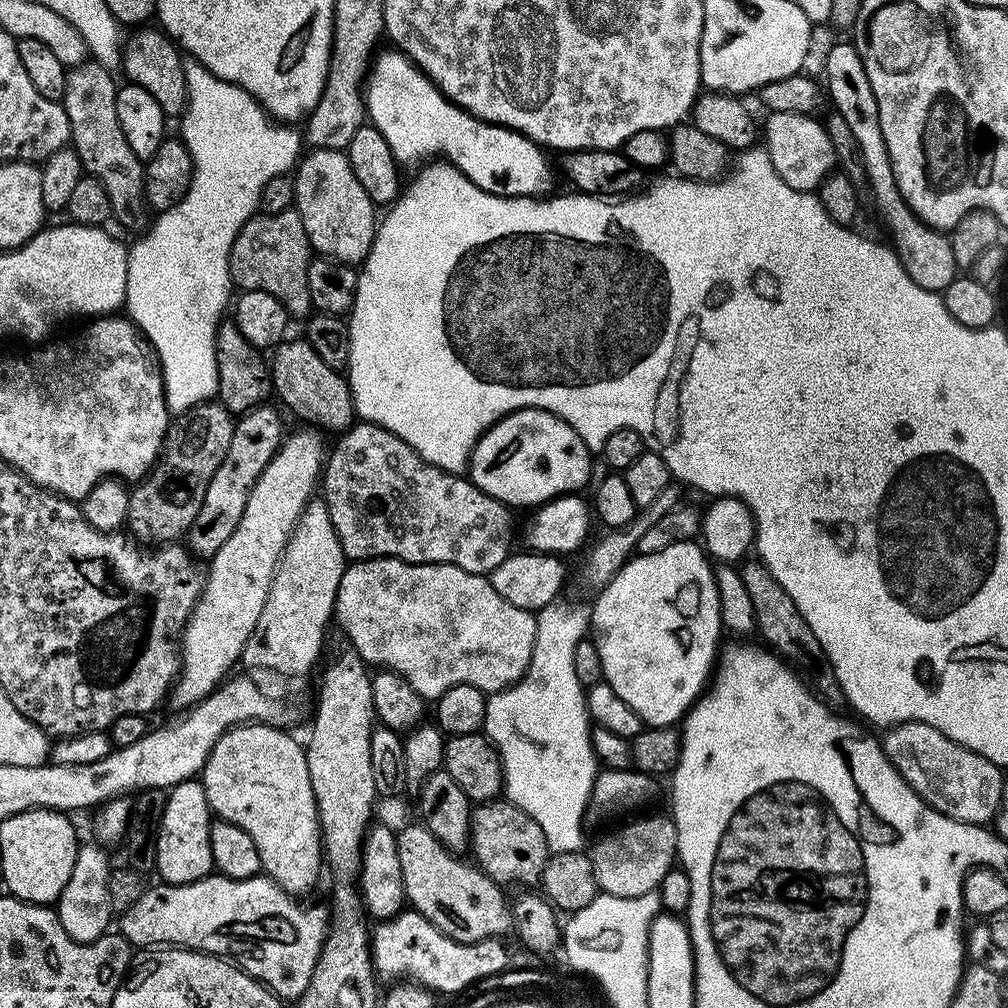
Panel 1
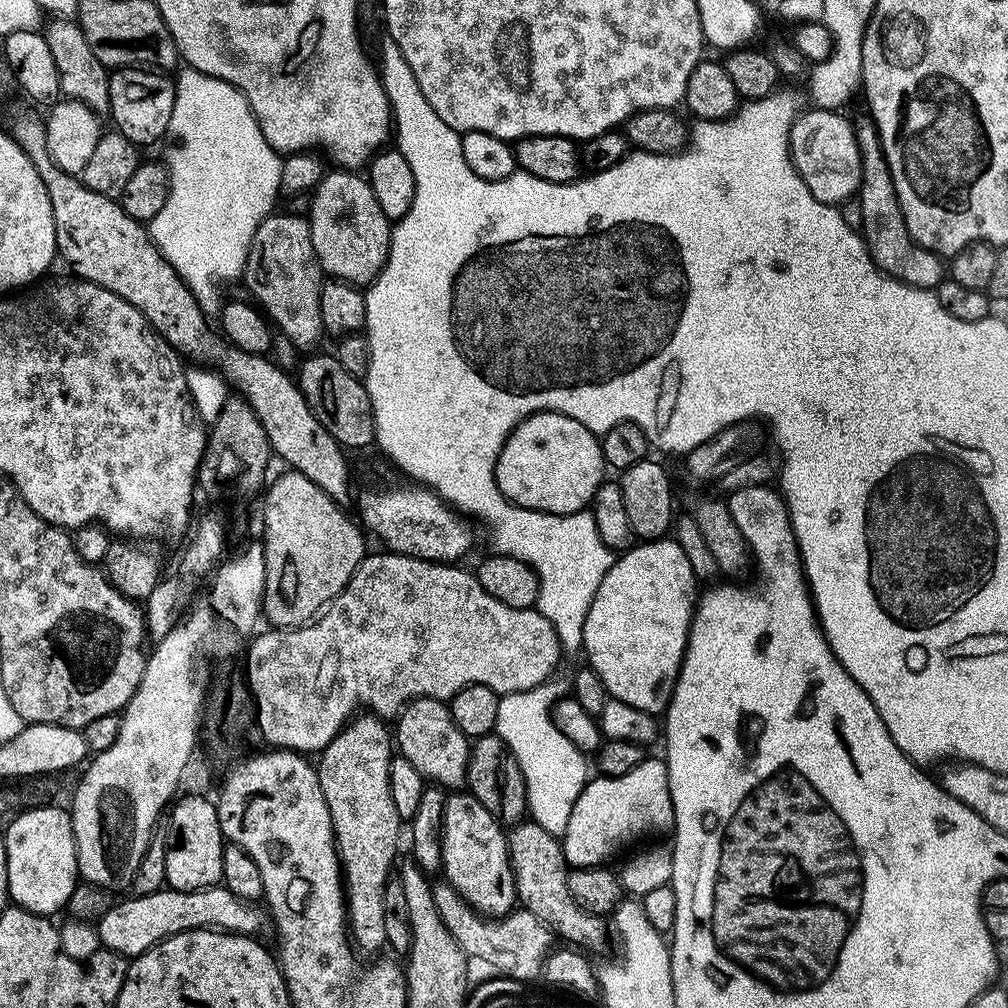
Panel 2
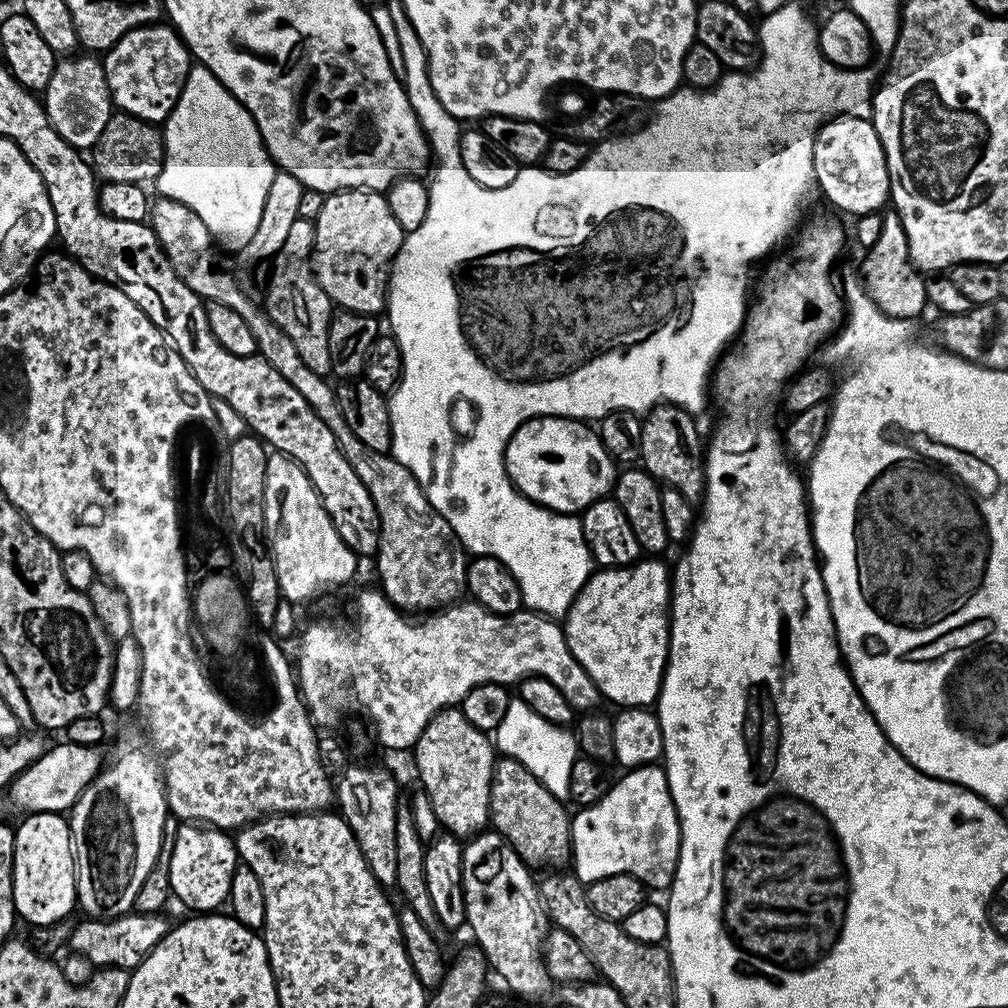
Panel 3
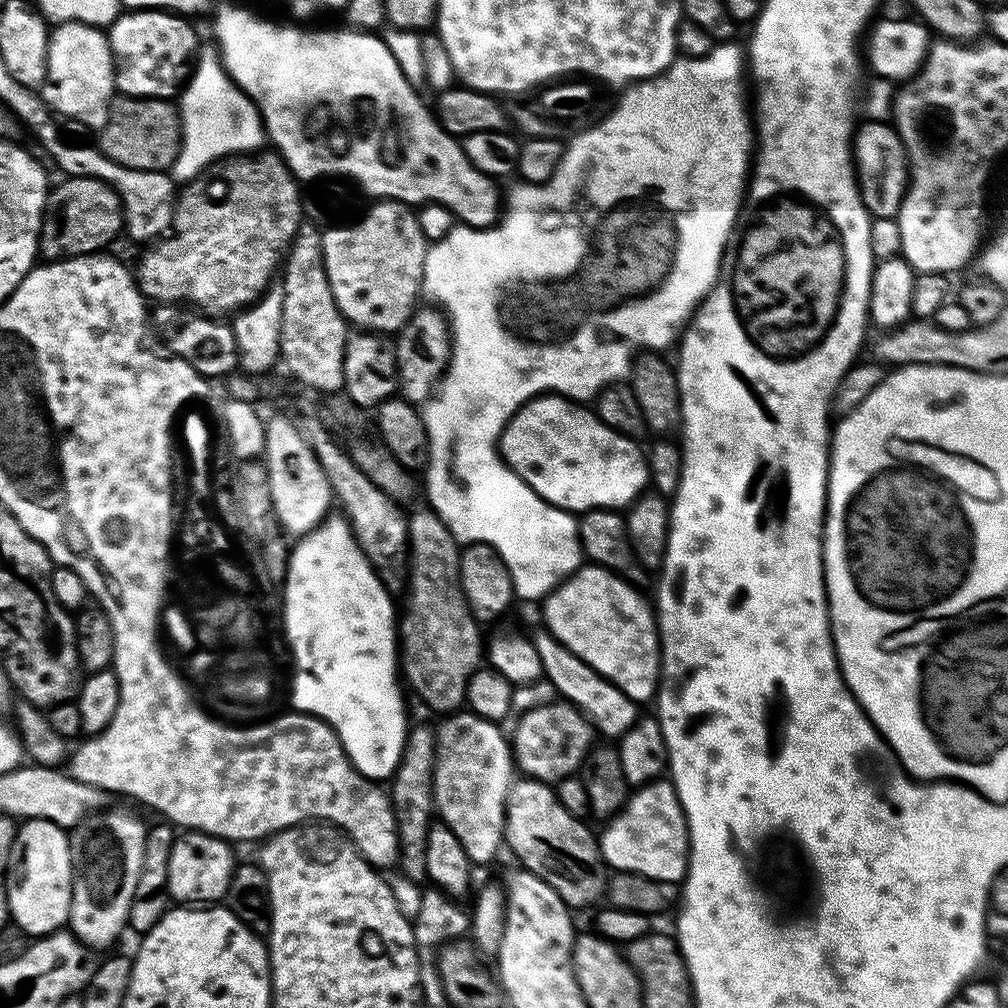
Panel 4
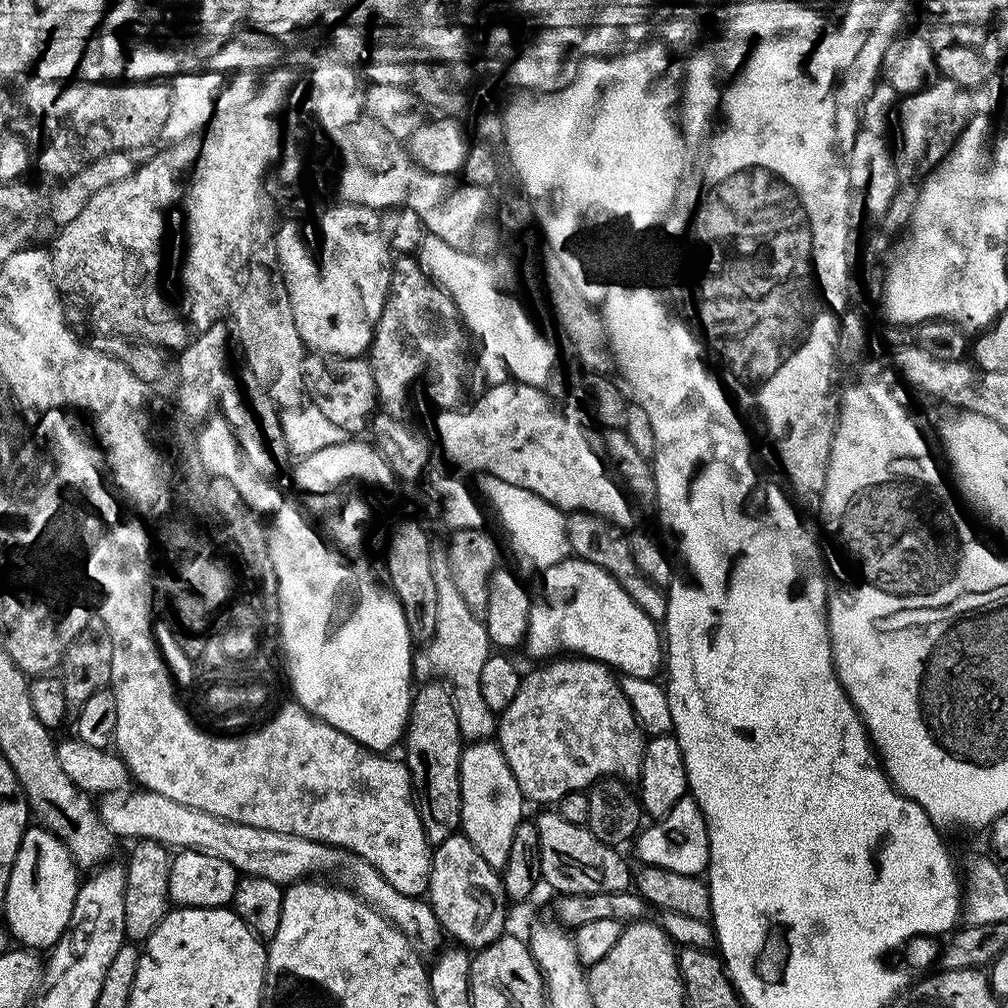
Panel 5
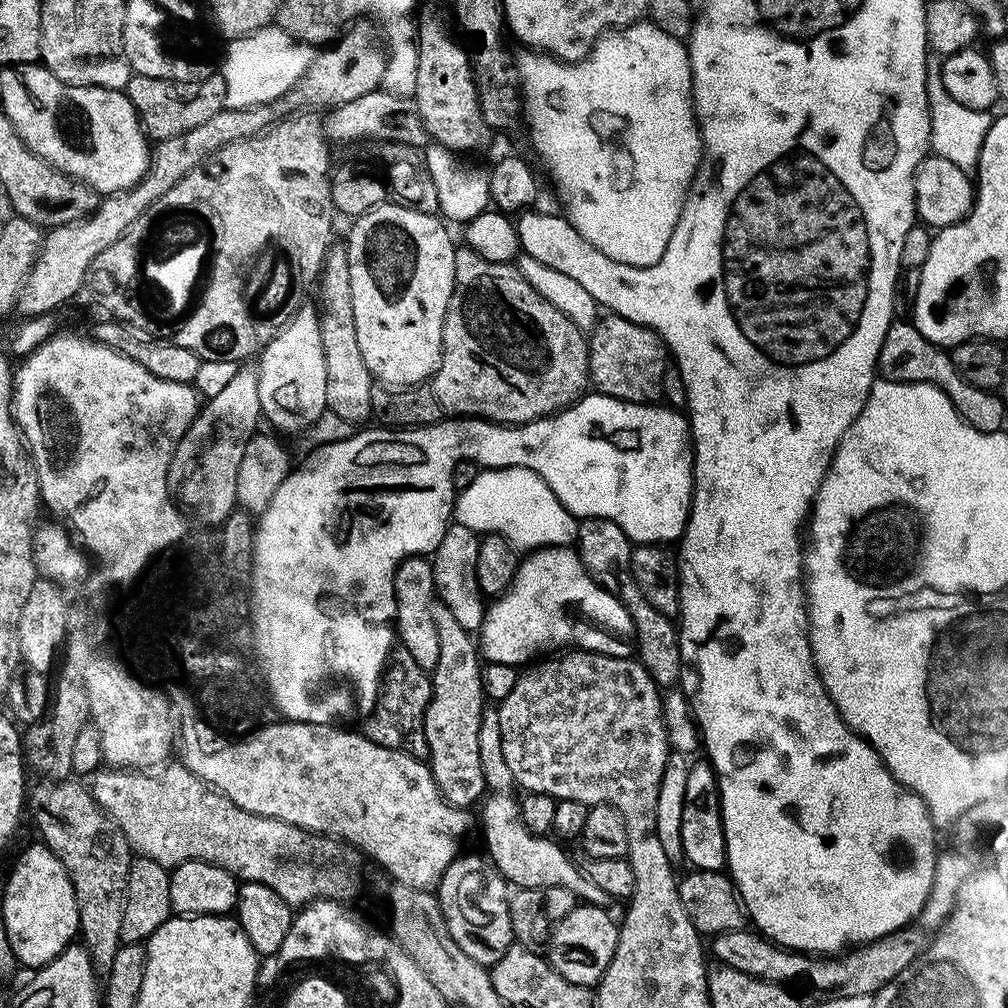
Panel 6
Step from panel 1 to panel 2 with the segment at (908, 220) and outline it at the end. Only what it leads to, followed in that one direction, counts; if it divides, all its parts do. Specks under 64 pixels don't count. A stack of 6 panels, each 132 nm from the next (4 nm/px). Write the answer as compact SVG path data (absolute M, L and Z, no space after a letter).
M871 115L855 117L852 129L858 142L858 154L862 158L862 178L858 199L862 206L862 239L868 246L872 260L881 272L909 284L911 288L936 290L946 279L946 264L941 257L928 248L923 248L910 234L904 221L902 206L894 190L894 178L882 150L880 135Z

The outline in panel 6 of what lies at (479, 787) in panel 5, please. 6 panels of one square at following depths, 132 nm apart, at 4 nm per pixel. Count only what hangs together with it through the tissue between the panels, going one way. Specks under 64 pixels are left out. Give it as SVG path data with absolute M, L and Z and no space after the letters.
M492 794L483 801L480 824L484 827L484 844L488 847L487 859L501 873L509 885L516 888L545 888L562 886L575 894L577 901L604 906L610 897L589 878L583 867L579 868L555 839L536 835L520 820L519 803L508 794Z

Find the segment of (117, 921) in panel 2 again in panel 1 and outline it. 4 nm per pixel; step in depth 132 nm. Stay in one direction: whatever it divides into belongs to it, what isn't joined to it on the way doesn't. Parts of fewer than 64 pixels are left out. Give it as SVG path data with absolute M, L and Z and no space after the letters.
M209 874L189 884L166 884L160 882L157 885L157 888L152 888L152 886L145 887L141 897L129 909L119 913L118 920L120 920L120 928L118 928L118 932L119 935L125 936L129 944L133 946L179 946L182 948L191 948L198 952L206 952L221 958L235 958L238 961L239 967L243 968L249 976L253 976L260 983L265 984L273 994L279 996L281 1001L284 1002L288 1002L288 1000L289 1002L299 1000L300 996L306 990L306 986L310 986L310 978L316 969L316 963L324 945L324 938L327 936L330 927L330 912L325 905L323 908L320 904L299 904L296 901L299 899L293 893L286 891L284 888L279 888L270 877L263 874L251 876L250 878L242 878L241 880L231 880L219 874Z

